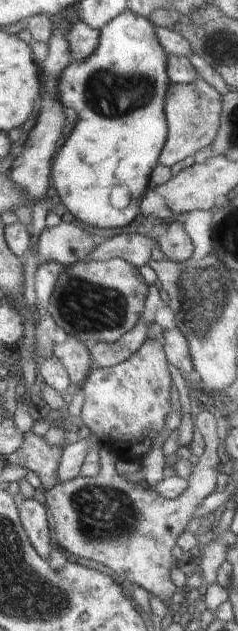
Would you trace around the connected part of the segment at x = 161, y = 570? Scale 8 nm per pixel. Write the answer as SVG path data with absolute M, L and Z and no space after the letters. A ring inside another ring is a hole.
M202 408L193 425L205 441L203 456L193 465L187 490L176 497L162 497L152 487L142 488L140 483L128 481L115 469L115 453L102 446L100 470L96 476L75 477L46 489L45 506L54 519L54 541L69 558L82 557L106 565L122 581L132 581L154 593L166 607L171 608L172 595L177 591L171 580L172 564L178 560L172 555L176 539L193 519L193 514L205 497L218 490L218 434L217 418L213 410Z

